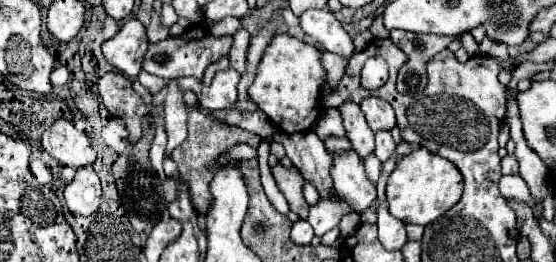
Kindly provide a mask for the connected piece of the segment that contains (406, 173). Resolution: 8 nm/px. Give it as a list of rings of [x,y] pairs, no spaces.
[[[420,147],[406,155],[402,161],[398,161],[396,169],[392,171],[386,185],[388,209],[396,219],[404,223],[430,225],[460,201],[462,185],[462,175],[454,163]]]

